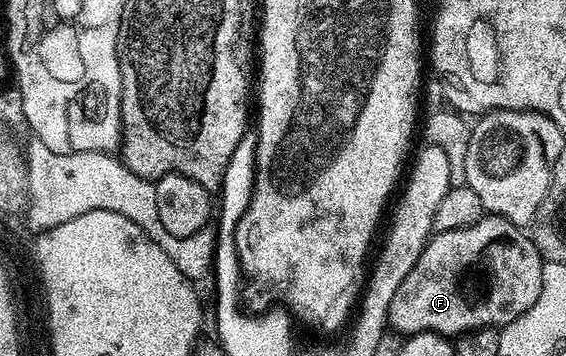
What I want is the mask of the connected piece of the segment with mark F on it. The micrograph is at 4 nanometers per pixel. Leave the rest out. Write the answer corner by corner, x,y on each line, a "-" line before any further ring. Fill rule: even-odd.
483,215
462,229
435,232
412,271
408,271
408,279
400,283
400,291
392,295
389,328
399,335
441,333
454,339
470,330
501,327
520,319
540,295
544,264
542,252
534,246
533,236
526,234
525,237
522,233
525,232
508,219
493,215

